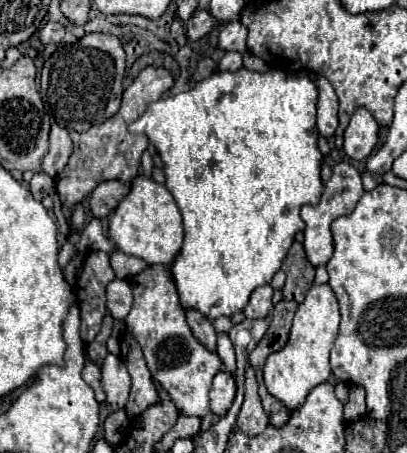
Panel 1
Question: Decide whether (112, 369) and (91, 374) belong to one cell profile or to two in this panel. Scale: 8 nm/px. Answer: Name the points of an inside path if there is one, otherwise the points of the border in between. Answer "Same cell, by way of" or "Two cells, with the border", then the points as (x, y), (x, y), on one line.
Two cells, with the border (101, 369), (101, 384), (106, 396), (105, 401)

